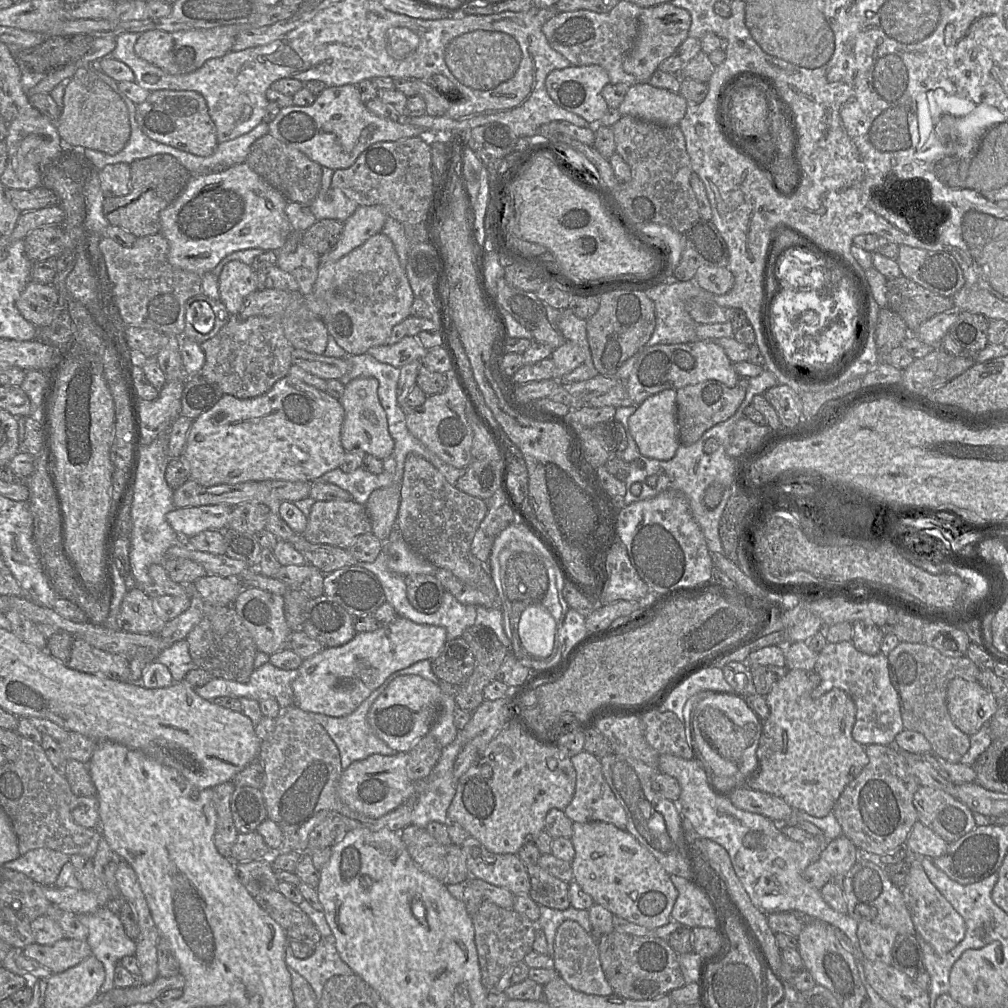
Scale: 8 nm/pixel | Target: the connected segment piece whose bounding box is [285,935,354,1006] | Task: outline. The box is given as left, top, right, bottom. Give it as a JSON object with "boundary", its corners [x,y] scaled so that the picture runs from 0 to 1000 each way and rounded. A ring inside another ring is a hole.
{"boundary":[[[330,928],[319,931],[318,934],[313,938],[311,946],[304,951],[297,951],[293,949],[287,938],[287,935],[288,933],[286,932],[286,938],[284,938],[283,943],[284,956],[302,969],[308,976],[313,985],[314,998],[319,988],[320,980],[328,969],[335,967],[349,967],[351,965],[350,962],[338,951],[332,938],[332,932]]]}

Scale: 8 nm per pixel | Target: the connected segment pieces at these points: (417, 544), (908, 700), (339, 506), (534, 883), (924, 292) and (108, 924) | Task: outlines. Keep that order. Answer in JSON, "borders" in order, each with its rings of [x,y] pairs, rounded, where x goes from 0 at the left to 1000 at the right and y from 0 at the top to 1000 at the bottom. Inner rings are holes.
{"borders":[[[[411,449],[404,451],[392,523],[397,525],[400,536],[412,549],[432,563],[445,565],[454,574],[478,586],[492,598],[493,585],[486,570],[485,560],[477,558],[467,548],[469,533],[483,508],[481,496],[446,481],[420,453]]],[[[893,637],[880,652],[883,677],[891,688],[897,723],[917,729],[928,749],[942,757],[951,757],[962,742],[962,730],[950,723],[942,711],[940,679],[946,673],[968,677],[973,665],[958,651],[940,652],[917,638]]],[[[331,496],[311,500],[300,532],[311,540],[345,545],[356,532],[366,529],[369,521],[361,501]]],[[[534,857],[522,860],[526,870],[525,888],[528,893],[548,902],[561,903],[565,900],[564,876],[548,869]]],[[[896,273],[880,277],[879,295],[881,305],[893,313],[903,330],[927,313],[946,305],[944,295],[928,292]]],[[[106,898],[95,905],[77,908],[78,914],[87,922],[86,935],[92,947],[104,962],[104,971],[99,986],[113,979],[114,960],[124,948],[132,948],[135,936],[129,932],[117,910],[115,902]]]]}

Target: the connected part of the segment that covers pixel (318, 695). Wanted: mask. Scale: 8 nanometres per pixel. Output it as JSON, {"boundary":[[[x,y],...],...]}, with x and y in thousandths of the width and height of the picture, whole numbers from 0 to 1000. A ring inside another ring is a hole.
{"boundary":[[[394,612],[390,617],[379,620],[372,626],[353,628],[346,637],[335,642],[321,643],[299,657],[296,670],[290,677],[292,699],[304,706],[329,711],[345,709],[393,666],[405,663],[419,655],[433,653],[439,645],[442,637],[441,623],[413,619],[400,612]]]}

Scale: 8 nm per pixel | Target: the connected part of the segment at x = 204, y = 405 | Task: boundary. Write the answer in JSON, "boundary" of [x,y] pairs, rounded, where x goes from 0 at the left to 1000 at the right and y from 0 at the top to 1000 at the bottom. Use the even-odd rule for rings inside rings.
{"boundary":[[[199,373],[186,375],[180,394],[179,412],[193,417],[222,392],[218,384]]]}

